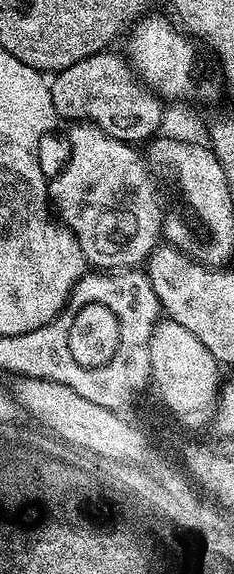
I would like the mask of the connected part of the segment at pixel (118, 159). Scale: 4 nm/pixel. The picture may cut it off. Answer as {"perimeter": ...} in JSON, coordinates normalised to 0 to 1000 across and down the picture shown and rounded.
{"perimeter":[[[329,218],[316,228],[291,230],[303,267],[299,279],[256,305],[239,307],[218,326],[218,340],[261,364],[256,380],[282,395],[312,404],[355,434],[368,460],[415,469],[568,469],[615,460],[637,443],[658,437],[697,416],[709,362],[688,362],[697,333],[628,282],[564,249],[530,249],[457,230],[427,228],[393,218]]]}

